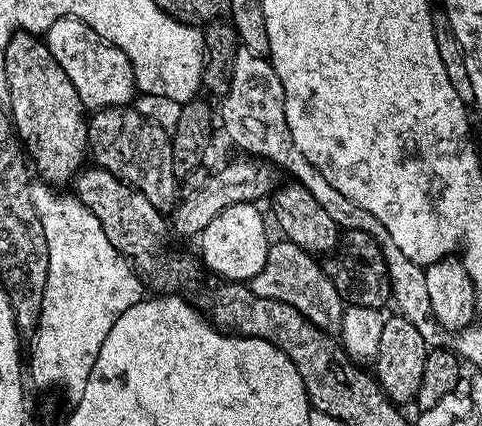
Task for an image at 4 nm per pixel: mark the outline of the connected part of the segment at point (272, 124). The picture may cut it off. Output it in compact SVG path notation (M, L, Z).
M243 46L237 47L234 74L230 78L230 90L222 97L219 104L219 123L220 120L224 123L225 134L244 151L241 153L252 158L259 158L277 169L285 168L292 175L289 177L295 183L310 190L310 194L314 194L318 206L322 206L322 210L326 210L326 214L330 214L330 218L334 218L334 222L340 225L341 229L362 230L375 238L390 278L392 287L390 300L393 305L396 303L395 311L410 322L414 322L414 327L417 328L418 334L422 334L429 349L445 347L445 329L441 328L439 322L433 318L430 310L430 298L426 295L424 268L415 264L410 258L406 258L402 254L402 250L398 250L394 238L390 238L390 234L386 234L386 226L382 226L382 222L378 222L378 218L374 218L374 214L370 214L359 208L354 202L350 202L350 198L346 198L346 194L338 194L338 190L334 190L334 186L330 186L330 182L326 182L326 178L322 178L320 171L310 162L306 162L302 150L298 150L298 146L294 146L294 138L290 134L284 113L284 91L271 63L265 57L250 54L250 50L246 50Z

